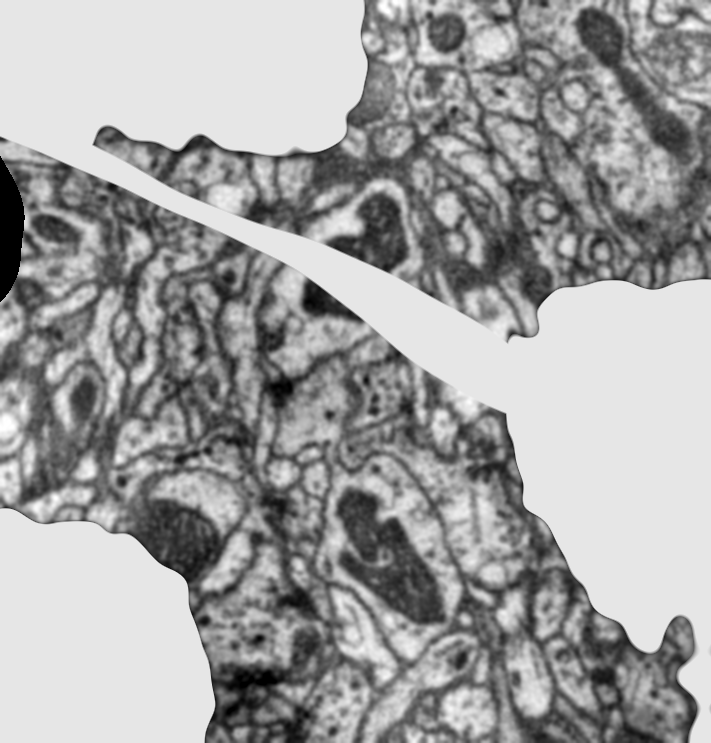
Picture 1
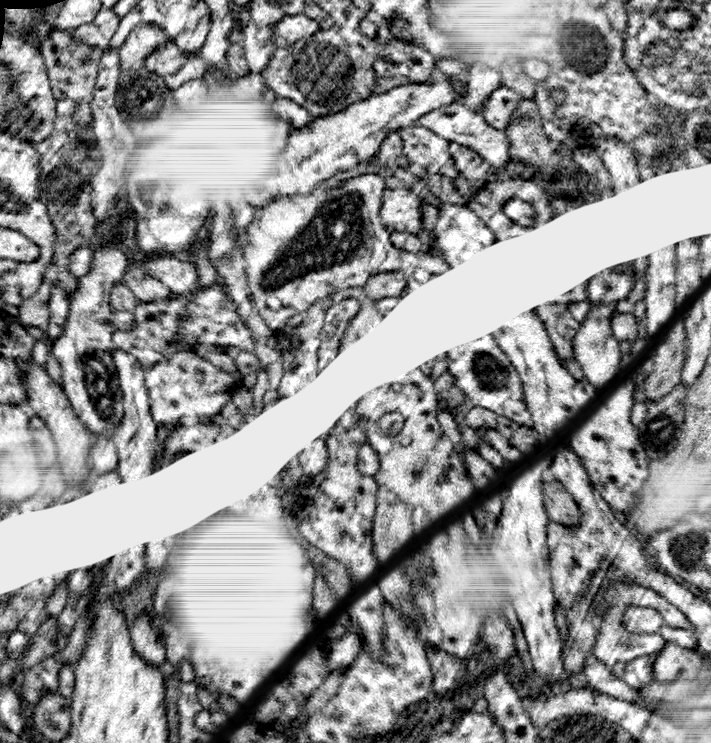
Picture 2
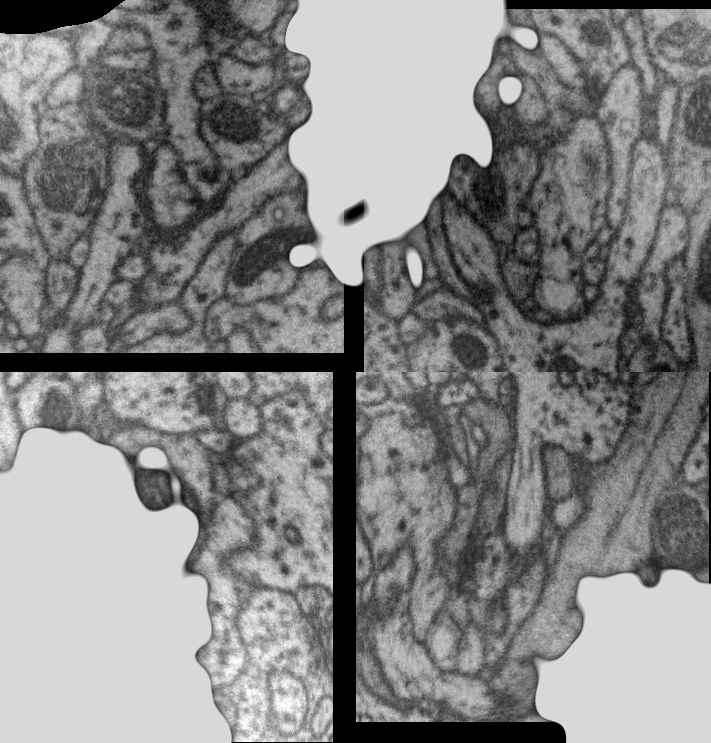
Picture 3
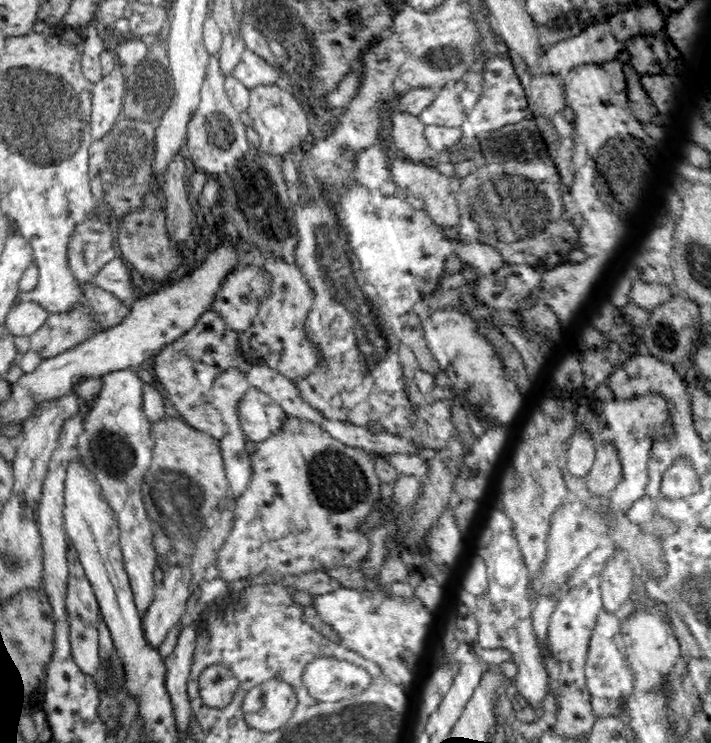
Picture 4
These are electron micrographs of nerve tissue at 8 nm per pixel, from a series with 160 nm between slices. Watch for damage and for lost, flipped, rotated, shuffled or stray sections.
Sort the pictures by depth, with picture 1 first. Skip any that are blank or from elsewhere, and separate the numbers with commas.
1, 2, 3, 4

